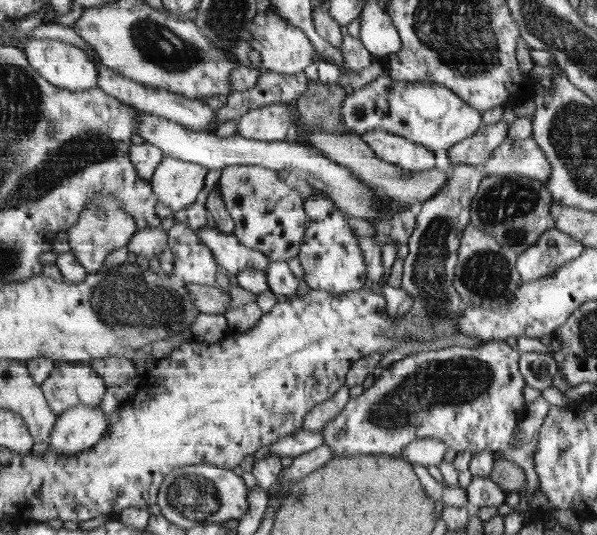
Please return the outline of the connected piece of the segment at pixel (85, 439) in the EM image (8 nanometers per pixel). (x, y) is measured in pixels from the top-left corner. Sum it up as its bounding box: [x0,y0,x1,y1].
[49,406,109,456]

